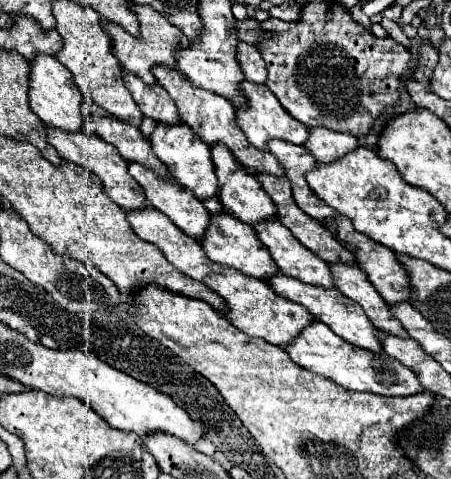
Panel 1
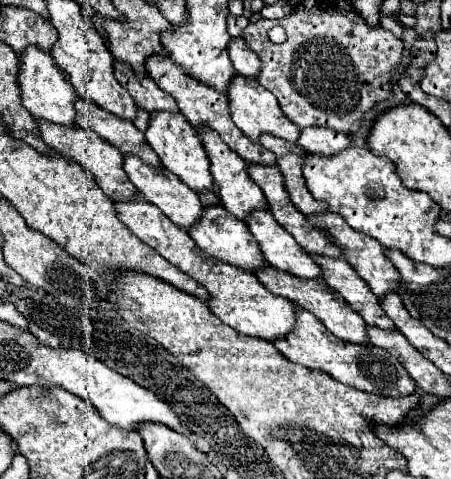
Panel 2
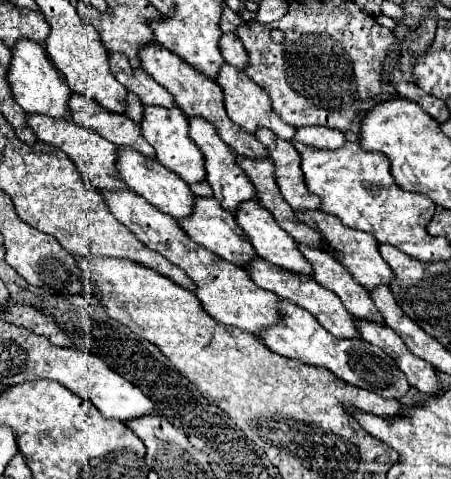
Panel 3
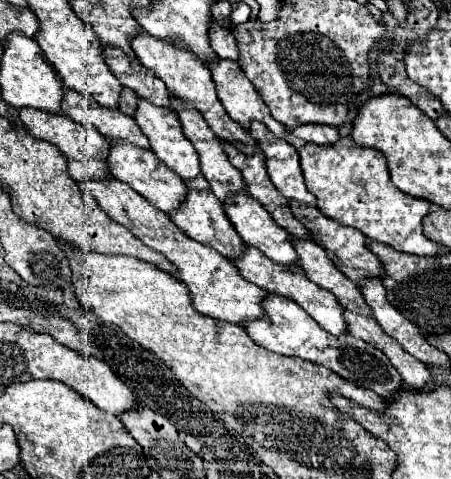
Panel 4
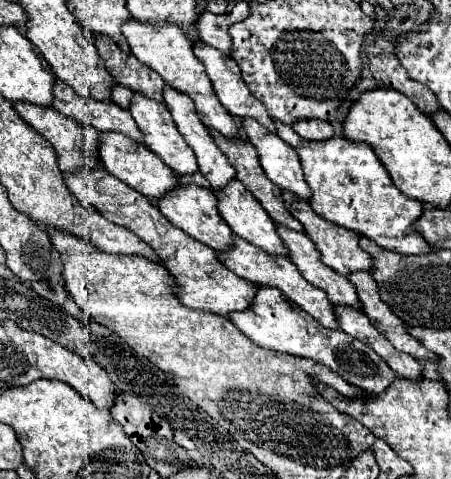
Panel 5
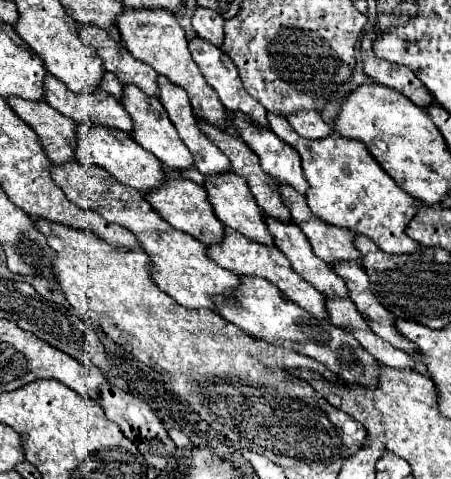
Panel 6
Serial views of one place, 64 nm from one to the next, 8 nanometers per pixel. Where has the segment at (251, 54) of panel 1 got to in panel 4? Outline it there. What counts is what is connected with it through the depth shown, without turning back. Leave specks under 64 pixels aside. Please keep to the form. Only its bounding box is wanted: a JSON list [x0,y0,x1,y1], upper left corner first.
[212,18,238,60]

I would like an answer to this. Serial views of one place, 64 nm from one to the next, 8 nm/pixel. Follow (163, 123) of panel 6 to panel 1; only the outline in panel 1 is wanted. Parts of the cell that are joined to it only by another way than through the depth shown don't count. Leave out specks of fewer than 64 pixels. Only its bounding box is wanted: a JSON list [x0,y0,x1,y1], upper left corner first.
[150,124,218,200]

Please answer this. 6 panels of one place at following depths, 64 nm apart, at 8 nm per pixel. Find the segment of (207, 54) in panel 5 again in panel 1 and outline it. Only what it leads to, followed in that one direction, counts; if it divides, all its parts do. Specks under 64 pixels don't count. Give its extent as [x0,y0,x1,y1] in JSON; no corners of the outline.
[236,80,308,150]

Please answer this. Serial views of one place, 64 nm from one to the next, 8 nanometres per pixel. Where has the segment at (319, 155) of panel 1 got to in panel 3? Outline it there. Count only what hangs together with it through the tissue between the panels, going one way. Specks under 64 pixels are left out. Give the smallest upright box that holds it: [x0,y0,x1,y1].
[296,128,346,148]

